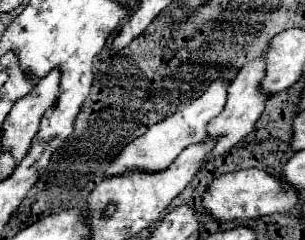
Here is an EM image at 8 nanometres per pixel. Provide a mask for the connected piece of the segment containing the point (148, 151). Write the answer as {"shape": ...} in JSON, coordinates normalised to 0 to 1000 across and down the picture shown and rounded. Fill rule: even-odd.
{"shape":[[[734,317],[695,333],[689,358],[662,383],[662,400],[649,400],[643,417],[630,417],[590,467],[577,467],[577,475],[538,492],[531,508],[492,525],[479,558],[466,558],[459,575],[446,575],[439,592],[426,592],[387,642],[387,658],[367,675],[367,692],[348,708],[348,733],[400,725],[420,700],[485,708],[485,717],[518,717],[518,708],[551,700],[603,617],[616,617],[623,600],[662,592],[682,567],[682,508],[695,492],[708,492],[708,475],[721,475],[721,458],[734,458],[734,425],[748,408],[748,358],[754,358],[754,333],[734,325]]]}

